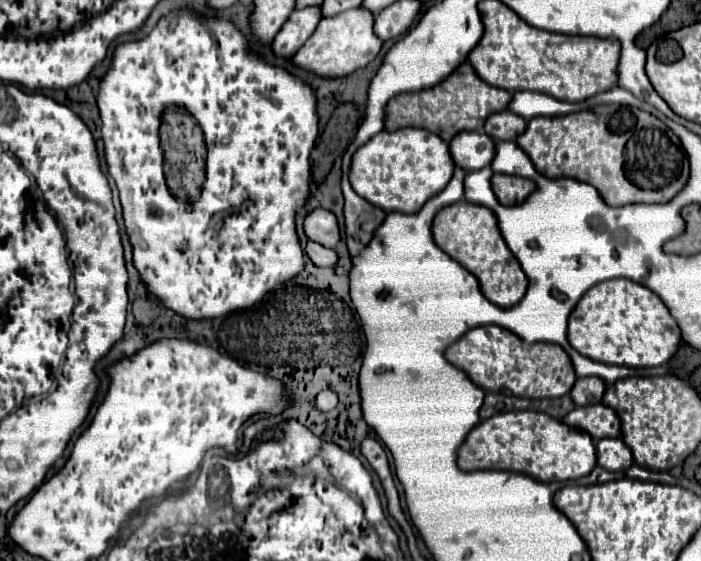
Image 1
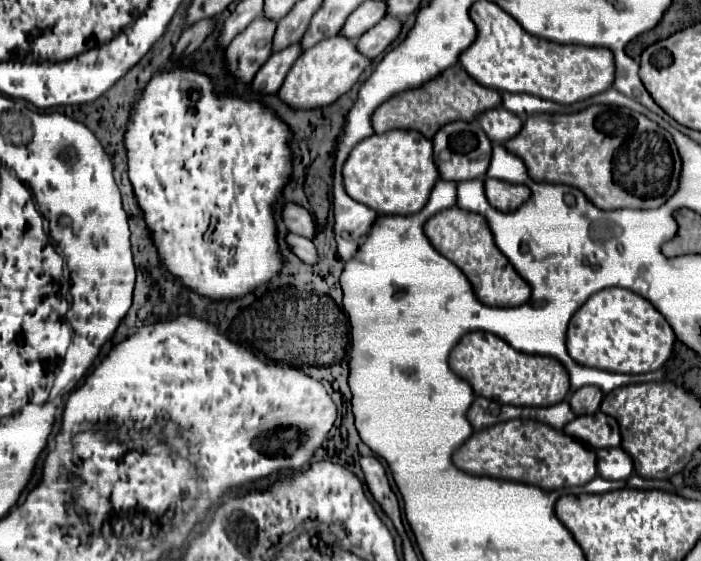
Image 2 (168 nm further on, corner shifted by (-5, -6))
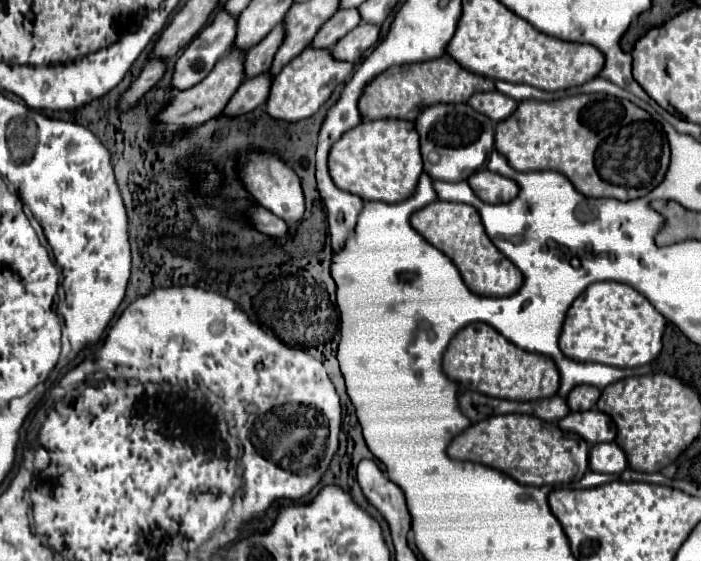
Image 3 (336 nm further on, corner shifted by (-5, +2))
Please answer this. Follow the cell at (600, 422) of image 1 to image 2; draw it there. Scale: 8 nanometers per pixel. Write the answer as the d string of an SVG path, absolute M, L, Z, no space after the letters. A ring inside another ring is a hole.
M595 412L591 416L577 416L563 428L563 432L575 436L581 442L587 442L595 450L621 444L621 432L617 420L603 412Z

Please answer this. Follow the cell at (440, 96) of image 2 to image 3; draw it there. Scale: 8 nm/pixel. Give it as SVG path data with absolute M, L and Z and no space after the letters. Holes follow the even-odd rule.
M441 56L427 62L417 64L403 64L389 68L375 76L363 88L363 94L357 102L359 114L363 122L379 120L379 118L401 118L401 120L415 120L423 108L445 102L445 104L463 104L467 102L475 92L493 92L495 82L491 78L467 72L463 66L459 66L451 56Z

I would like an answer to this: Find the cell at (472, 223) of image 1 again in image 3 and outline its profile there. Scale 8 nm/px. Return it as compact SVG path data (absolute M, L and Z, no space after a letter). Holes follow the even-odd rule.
M435 200L411 216L411 226L431 246L451 258L471 292L479 296L511 296L523 286L523 274L489 240L481 218L473 206Z

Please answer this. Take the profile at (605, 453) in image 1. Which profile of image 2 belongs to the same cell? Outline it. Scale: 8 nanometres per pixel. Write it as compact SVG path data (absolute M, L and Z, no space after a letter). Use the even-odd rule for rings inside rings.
M623 448L597 450L597 472L605 480L627 480L633 474L633 460Z

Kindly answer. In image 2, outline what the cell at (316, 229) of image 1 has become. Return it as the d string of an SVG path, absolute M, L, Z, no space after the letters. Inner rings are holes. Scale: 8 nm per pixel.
M285 204L285 208L283 208L283 220L285 220L289 232L299 234L299 236L309 238L309 240L315 238L317 224L315 224L313 216L311 216L303 206L297 206L297 204Z

